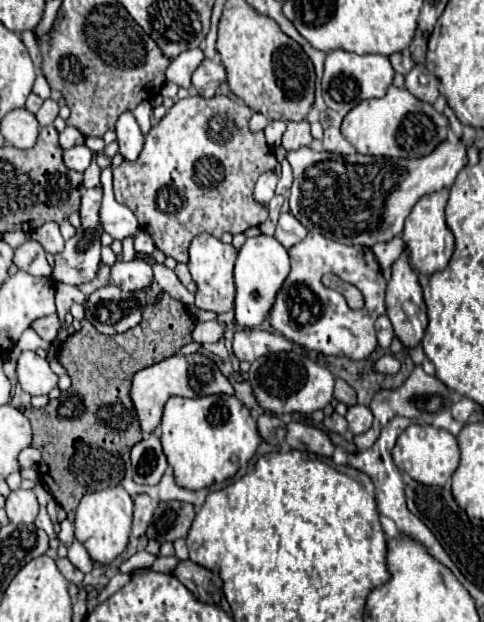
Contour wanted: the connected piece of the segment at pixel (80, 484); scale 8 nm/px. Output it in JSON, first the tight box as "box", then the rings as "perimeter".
{"box":[24,292,194,522],"perimeter":[[[158,292],[156,304],[148,304],[144,308],[144,318],[138,324],[138,328],[132,328],[130,332],[118,336],[104,336],[88,320],[82,320],[82,330],[60,344],[62,348],[58,354],[58,362],[70,374],[72,386],[58,400],[48,402],[44,408],[26,408],[24,414],[32,424],[34,432],[32,446],[40,446],[42,458],[46,458],[48,474],[54,488],[54,500],[66,510],[70,522],[74,520],[74,512],[80,498],[86,494],[86,482],[104,482],[104,488],[108,488],[120,484],[120,480],[124,478],[124,472],[130,466],[130,448],[142,440],[138,416],[128,396],[132,376],[138,370],[152,366],[154,362],[162,362],[174,356],[186,342],[190,342],[194,322],[186,310],[188,308],[180,300],[170,298],[166,292]]]}

